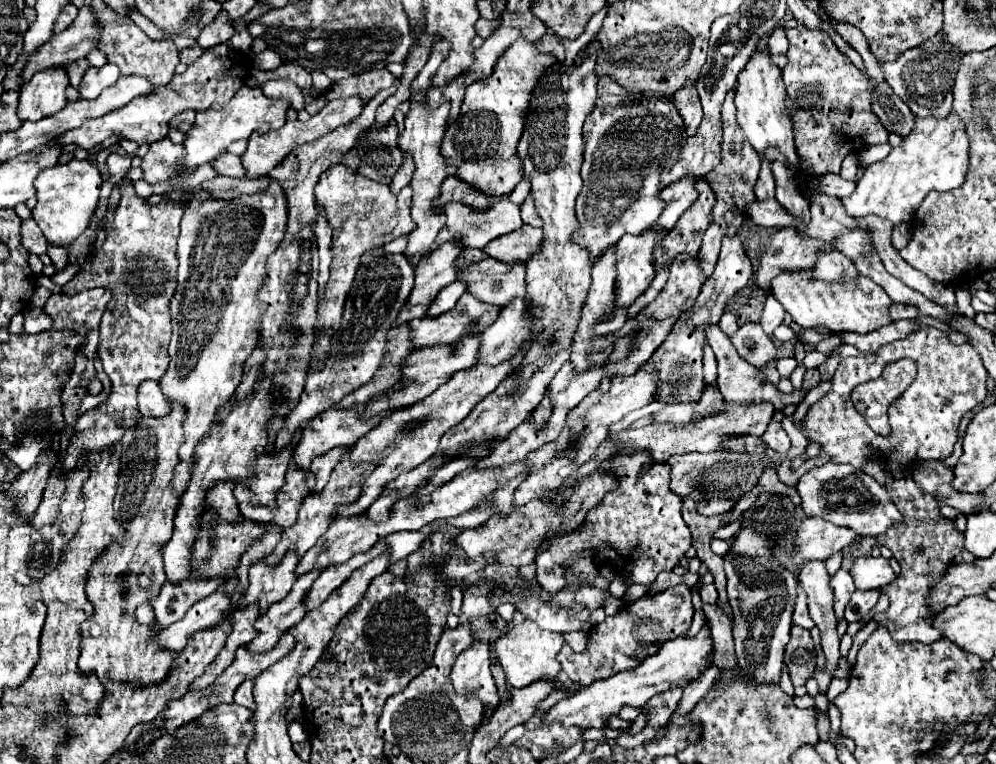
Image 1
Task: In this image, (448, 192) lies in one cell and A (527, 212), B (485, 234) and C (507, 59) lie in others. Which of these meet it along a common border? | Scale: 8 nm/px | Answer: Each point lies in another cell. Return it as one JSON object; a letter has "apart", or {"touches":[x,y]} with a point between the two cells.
{"A":"apart","B":{"touches":[469,205]},"C":{"touches":[475,187]}}

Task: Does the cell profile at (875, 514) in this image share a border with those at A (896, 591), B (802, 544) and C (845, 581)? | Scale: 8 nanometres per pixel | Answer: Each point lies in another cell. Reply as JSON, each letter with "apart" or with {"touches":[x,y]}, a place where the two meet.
{"A":{"touches":[899,512]},"B":{"touches":[837,524]},"C":"apart"}

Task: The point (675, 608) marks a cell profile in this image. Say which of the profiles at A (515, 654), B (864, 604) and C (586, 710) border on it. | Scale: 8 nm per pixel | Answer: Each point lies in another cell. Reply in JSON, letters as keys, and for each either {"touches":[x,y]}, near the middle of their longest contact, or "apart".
{"A":{"touches":[558,660]},"B":"apart","C":{"touches":[637,665]}}

